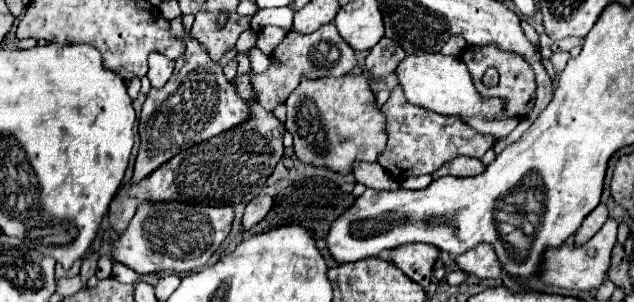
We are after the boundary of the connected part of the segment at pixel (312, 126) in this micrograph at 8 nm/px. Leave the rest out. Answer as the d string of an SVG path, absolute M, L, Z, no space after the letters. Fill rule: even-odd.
M345 74L341 78L301 78L301 84L287 98L287 130L293 134L295 154L301 162L327 166L339 174L351 172L351 164L355 160L375 162L379 152L383 152L383 144L387 140L385 134L385 116L375 108L375 96L371 92L369 80L365 76Z

